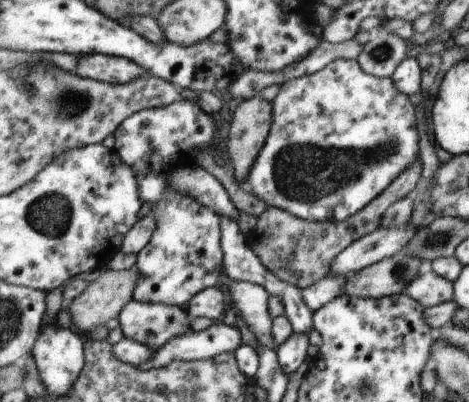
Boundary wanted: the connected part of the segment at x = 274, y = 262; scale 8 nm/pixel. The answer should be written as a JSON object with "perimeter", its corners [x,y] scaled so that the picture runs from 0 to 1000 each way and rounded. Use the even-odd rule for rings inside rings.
{"perimeter":[[[896,391],[887,393],[827,468],[819,470],[789,507],[783,507],[729,552],[708,547],[687,552],[657,552],[635,537],[614,532],[610,522],[588,515],[569,515],[550,540],[546,572],[537,577],[533,617],[554,644],[567,672],[576,672],[588,692],[618,701],[648,721],[678,701],[684,692],[704,682],[704,652],[738,622],[759,597],[789,582],[812,560],[814,537],[842,502],[881,485],[900,438],[900,403]]]}

